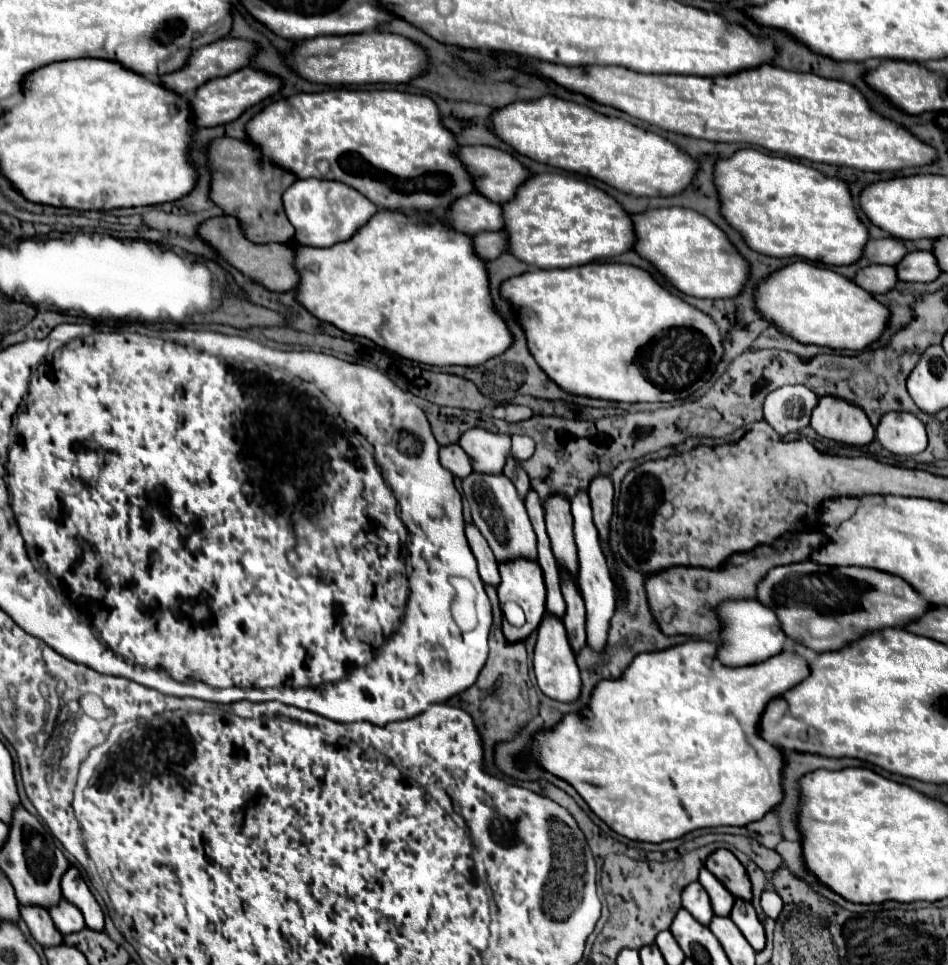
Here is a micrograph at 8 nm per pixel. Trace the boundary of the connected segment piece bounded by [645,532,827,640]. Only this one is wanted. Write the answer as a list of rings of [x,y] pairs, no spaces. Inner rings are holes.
[[[801,532],[801,534],[785,534],[777,538],[773,544],[761,544],[749,552],[733,554],[725,564],[721,564],[715,570],[707,568],[669,568],[661,570],[657,574],[647,576],[645,580],[645,592],[649,600],[649,608],[653,612],[653,618],[663,634],[667,636],[699,636],[701,640],[715,638],[715,632],[721,630],[715,608],[723,600],[735,600],[735,598],[755,598],[757,582],[775,566],[793,564],[793,562],[805,562],[809,560],[811,552],[819,548],[819,544],[825,544],[825,536],[821,532]],[[665,610],[671,610],[669,620],[665,620]]]

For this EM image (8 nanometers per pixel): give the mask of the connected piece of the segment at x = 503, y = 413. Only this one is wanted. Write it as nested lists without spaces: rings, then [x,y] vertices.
[[[501,404],[493,408],[493,416],[505,422],[521,422],[521,420],[531,418],[533,410],[527,406],[517,406],[517,404]]]

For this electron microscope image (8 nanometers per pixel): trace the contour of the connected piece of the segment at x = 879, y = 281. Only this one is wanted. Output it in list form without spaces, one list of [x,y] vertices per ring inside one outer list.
[[[867,266],[857,270],[853,282],[857,282],[857,286],[871,294],[883,294],[897,284],[897,276],[895,270],[889,266]]]

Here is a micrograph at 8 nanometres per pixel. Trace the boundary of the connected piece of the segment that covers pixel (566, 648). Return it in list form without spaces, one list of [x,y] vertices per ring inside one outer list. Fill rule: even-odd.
[[[545,614],[543,622],[537,630],[537,646],[535,646],[535,658],[533,658],[533,670],[537,678],[537,686],[541,692],[553,700],[559,702],[573,702],[581,692],[581,678],[579,668],[575,664],[575,652],[567,640],[567,632],[563,626],[563,620],[553,620],[553,616]]]

